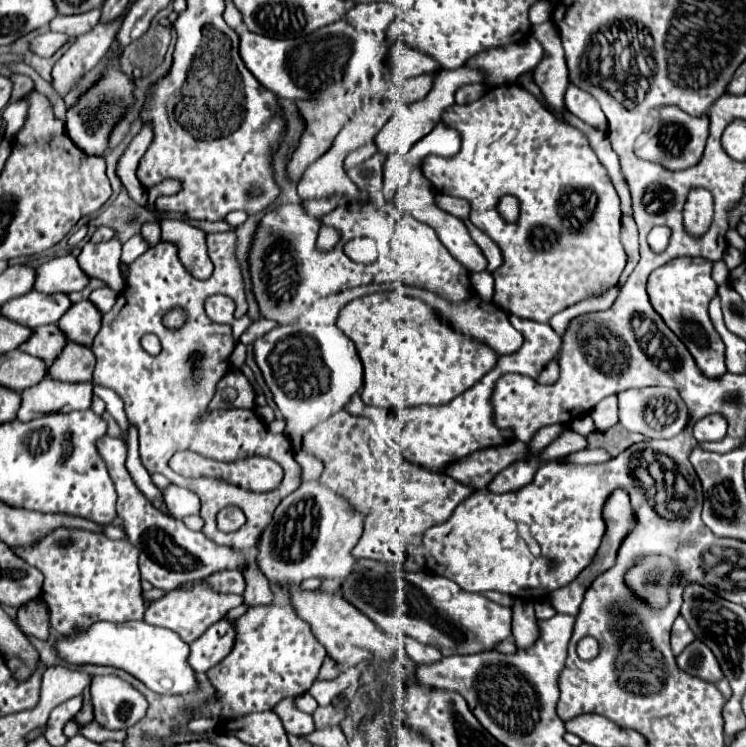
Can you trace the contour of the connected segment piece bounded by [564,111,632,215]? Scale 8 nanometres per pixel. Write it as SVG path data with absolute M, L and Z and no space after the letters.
M569 111L564 113L564 118L568 121L568 124L578 128L588 136L590 145L594 147L598 159L606 165L606 169L608 169L608 173L610 173L610 179L612 179L616 191L620 193L622 211L624 211L626 215L632 215L632 209L630 209L630 193L628 193L628 187L626 187L626 183L624 183L624 177L622 177L622 173L620 173L618 157L616 157L616 153L614 153L614 149L612 149L612 145L610 145L607 135L600 133L600 131L596 131L596 129L587 125Z

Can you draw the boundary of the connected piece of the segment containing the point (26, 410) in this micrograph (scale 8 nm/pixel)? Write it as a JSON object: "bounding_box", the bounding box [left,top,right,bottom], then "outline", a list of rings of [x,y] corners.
{"bounding_box":[18,375,92,421],"outline":[[[48,375],[22,391],[22,405],[18,411],[20,421],[30,421],[46,413],[56,413],[66,405],[66,411],[88,409],[92,403],[92,383],[58,383]]]}

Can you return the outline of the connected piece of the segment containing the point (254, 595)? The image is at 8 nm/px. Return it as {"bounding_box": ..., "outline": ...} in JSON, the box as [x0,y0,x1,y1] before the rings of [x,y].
{"bounding_box":[244,563,274,607],"outline":[[[256,563],[244,571],[246,577],[246,591],[244,591],[244,605],[256,607],[256,605],[268,605],[274,601],[274,591],[270,583],[266,583],[266,577],[258,571]]]}

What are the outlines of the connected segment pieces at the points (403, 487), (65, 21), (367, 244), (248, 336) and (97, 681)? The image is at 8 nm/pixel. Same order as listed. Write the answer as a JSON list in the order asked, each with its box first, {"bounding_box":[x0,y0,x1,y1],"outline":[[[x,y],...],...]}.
[{"bounding_box":[304,411,474,563],"outline":[[[346,411],[330,415],[304,435],[304,451],[324,463],[320,483],[342,495],[356,511],[364,515],[364,533],[352,555],[382,563],[398,563],[408,545],[418,547],[426,529],[450,519],[454,509],[474,493],[472,487],[456,483],[448,475],[434,475],[388,447],[366,417],[354,417]]]},{"bounding_box":[50,9,100,37],"outline":[[[100,9],[86,11],[80,15],[56,15],[50,21],[50,31],[66,33],[68,37],[78,37],[82,33],[88,33],[98,21],[100,21]]]},{"bounding_box":[344,239,378,263],"outline":[[[352,239],[344,245],[344,249],[346,255],[356,263],[374,263],[374,259],[378,257],[376,245],[370,239]]]},{"bounding_box":[240,319,276,345],"outline":[[[258,319],[258,321],[254,321],[254,323],[242,333],[240,343],[244,343],[244,345],[254,343],[258,337],[266,335],[266,333],[268,333],[270,329],[274,329],[274,327],[276,327],[276,323],[272,323],[272,321],[268,321],[268,319]]]},{"bounding_box":[90,675,148,729],"outline":[[[116,675],[94,677],[90,691],[94,721],[106,729],[128,729],[138,723],[148,709],[146,699]]]}]

